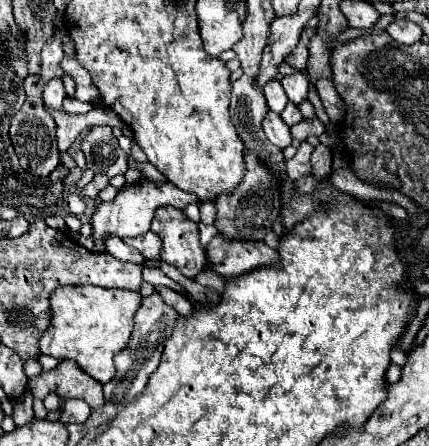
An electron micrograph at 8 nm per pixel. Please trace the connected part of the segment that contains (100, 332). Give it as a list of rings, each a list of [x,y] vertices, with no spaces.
[[[97,286],[57,288],[51,294],[51,324],[39,340],[39,352],[57,360],[75,360],[83,372],[107,384],[115,376],[113,356],[127,346],[139,302],[141,294],[135,290],[105,290]]]

